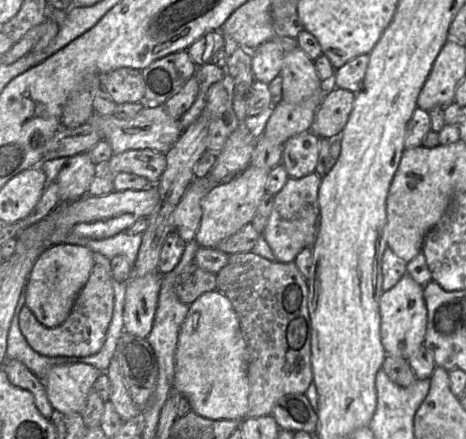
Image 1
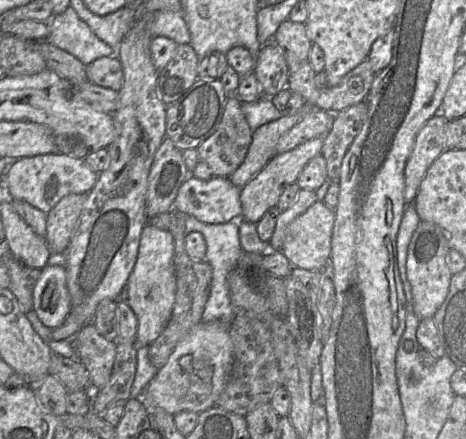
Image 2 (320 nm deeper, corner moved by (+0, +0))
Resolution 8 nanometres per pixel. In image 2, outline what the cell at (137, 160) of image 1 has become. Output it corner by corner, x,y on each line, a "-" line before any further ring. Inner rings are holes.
62,153
25,157
11,162
5,172
2,194
13,200
23,200
48,214
69,194
88,194
97,182
98,175
84,161

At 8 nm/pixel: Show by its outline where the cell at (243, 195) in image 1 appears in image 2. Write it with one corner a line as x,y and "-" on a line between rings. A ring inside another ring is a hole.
318,137
306,141
290,151
275,155
258,174
256,174
241,188
241,219
257,224
257,222
270,208
277,205
278,200
285,188
292,183
296,183
305,165
313,157
321,154
322,146
323,137

